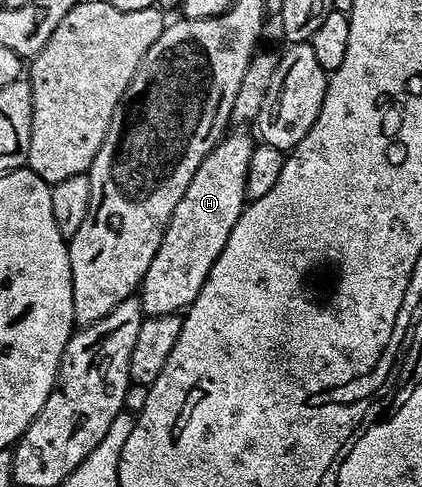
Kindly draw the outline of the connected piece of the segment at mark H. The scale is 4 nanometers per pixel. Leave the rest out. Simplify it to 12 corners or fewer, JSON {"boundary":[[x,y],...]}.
{"boundary":[[225,133],[178,200],[138,297],[187,311],[248,198],[254,138]]}

